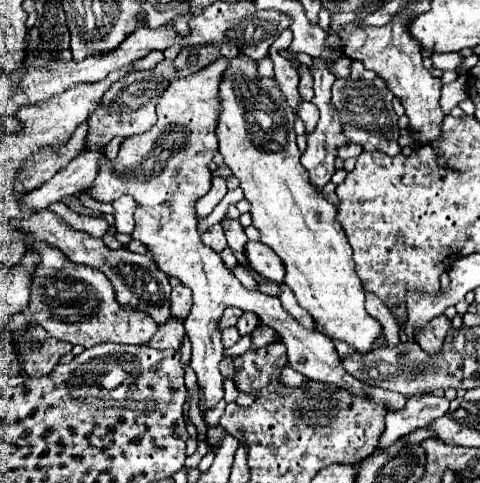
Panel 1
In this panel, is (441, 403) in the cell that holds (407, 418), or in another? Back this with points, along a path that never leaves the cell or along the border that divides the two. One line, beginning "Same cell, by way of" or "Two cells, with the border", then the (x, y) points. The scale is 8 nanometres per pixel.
Same cell, by way of (428, 400), (441, 401)

